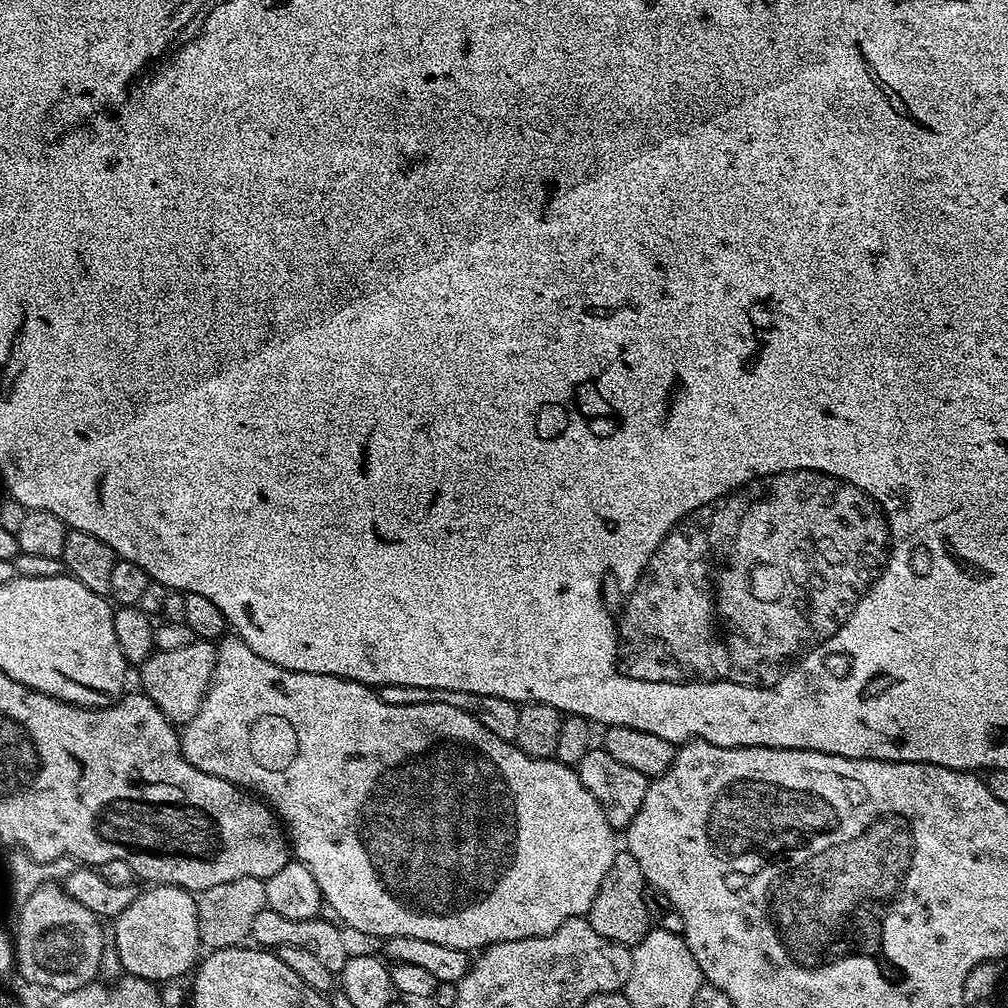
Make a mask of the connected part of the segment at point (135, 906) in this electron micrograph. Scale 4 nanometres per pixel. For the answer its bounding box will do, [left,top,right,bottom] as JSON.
[114,884,202,982]

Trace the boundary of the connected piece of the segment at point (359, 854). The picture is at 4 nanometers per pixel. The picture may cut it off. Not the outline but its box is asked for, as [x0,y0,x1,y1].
[180,634,618,954]

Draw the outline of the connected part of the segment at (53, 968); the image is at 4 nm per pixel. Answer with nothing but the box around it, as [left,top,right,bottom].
[14,882,104,993]

